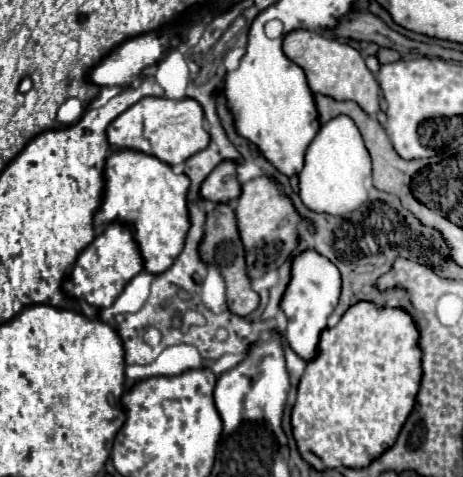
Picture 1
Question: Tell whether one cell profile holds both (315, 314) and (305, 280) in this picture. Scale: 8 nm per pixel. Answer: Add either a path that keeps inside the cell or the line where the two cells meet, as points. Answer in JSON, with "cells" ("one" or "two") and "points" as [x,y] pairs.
{"cells":"one","points":[[316,297]]}

